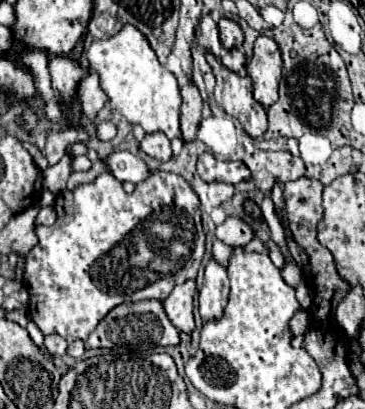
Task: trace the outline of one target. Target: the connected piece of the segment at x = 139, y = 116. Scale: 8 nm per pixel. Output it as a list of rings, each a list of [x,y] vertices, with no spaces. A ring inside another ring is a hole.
[[[125,25],[117,35],[105,41],[93,41],[87,57],[91,67],[95,67],[95,71],[99,73],[101,87],[107,93],[113,111],[121,113],[129,123],[141,125],[145,133],[163,131],[169,139],[181,139],[181,95],[177,79],[157,61],[157,55],[147,39],[133,25]],[[93,55],[97,55],[95,63]]]

